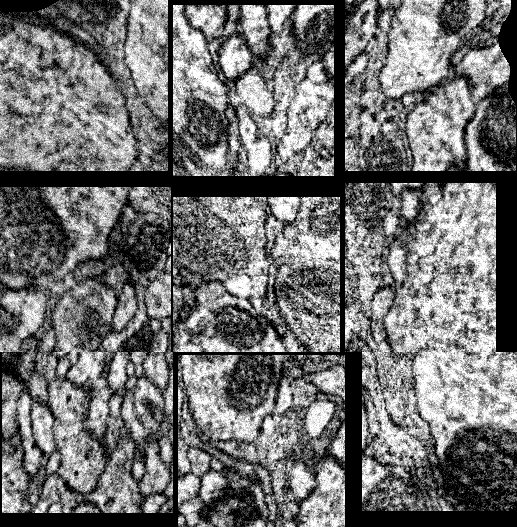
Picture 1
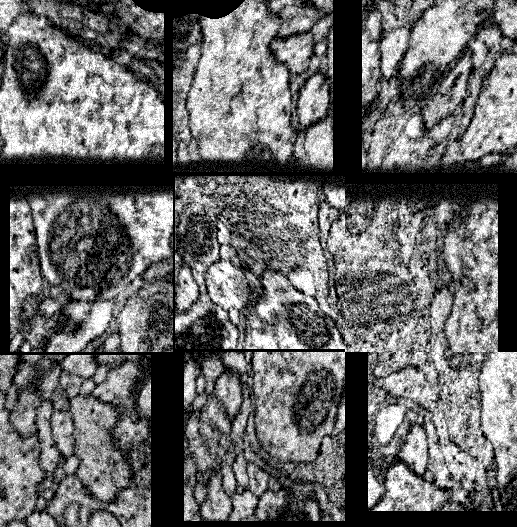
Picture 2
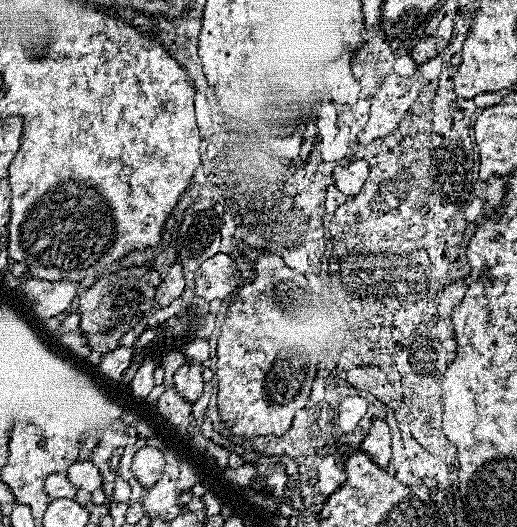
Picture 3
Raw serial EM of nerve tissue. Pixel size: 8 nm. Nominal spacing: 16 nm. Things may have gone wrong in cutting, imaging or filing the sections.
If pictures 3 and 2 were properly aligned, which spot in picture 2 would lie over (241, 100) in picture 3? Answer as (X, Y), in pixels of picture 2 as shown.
(221, 152)

